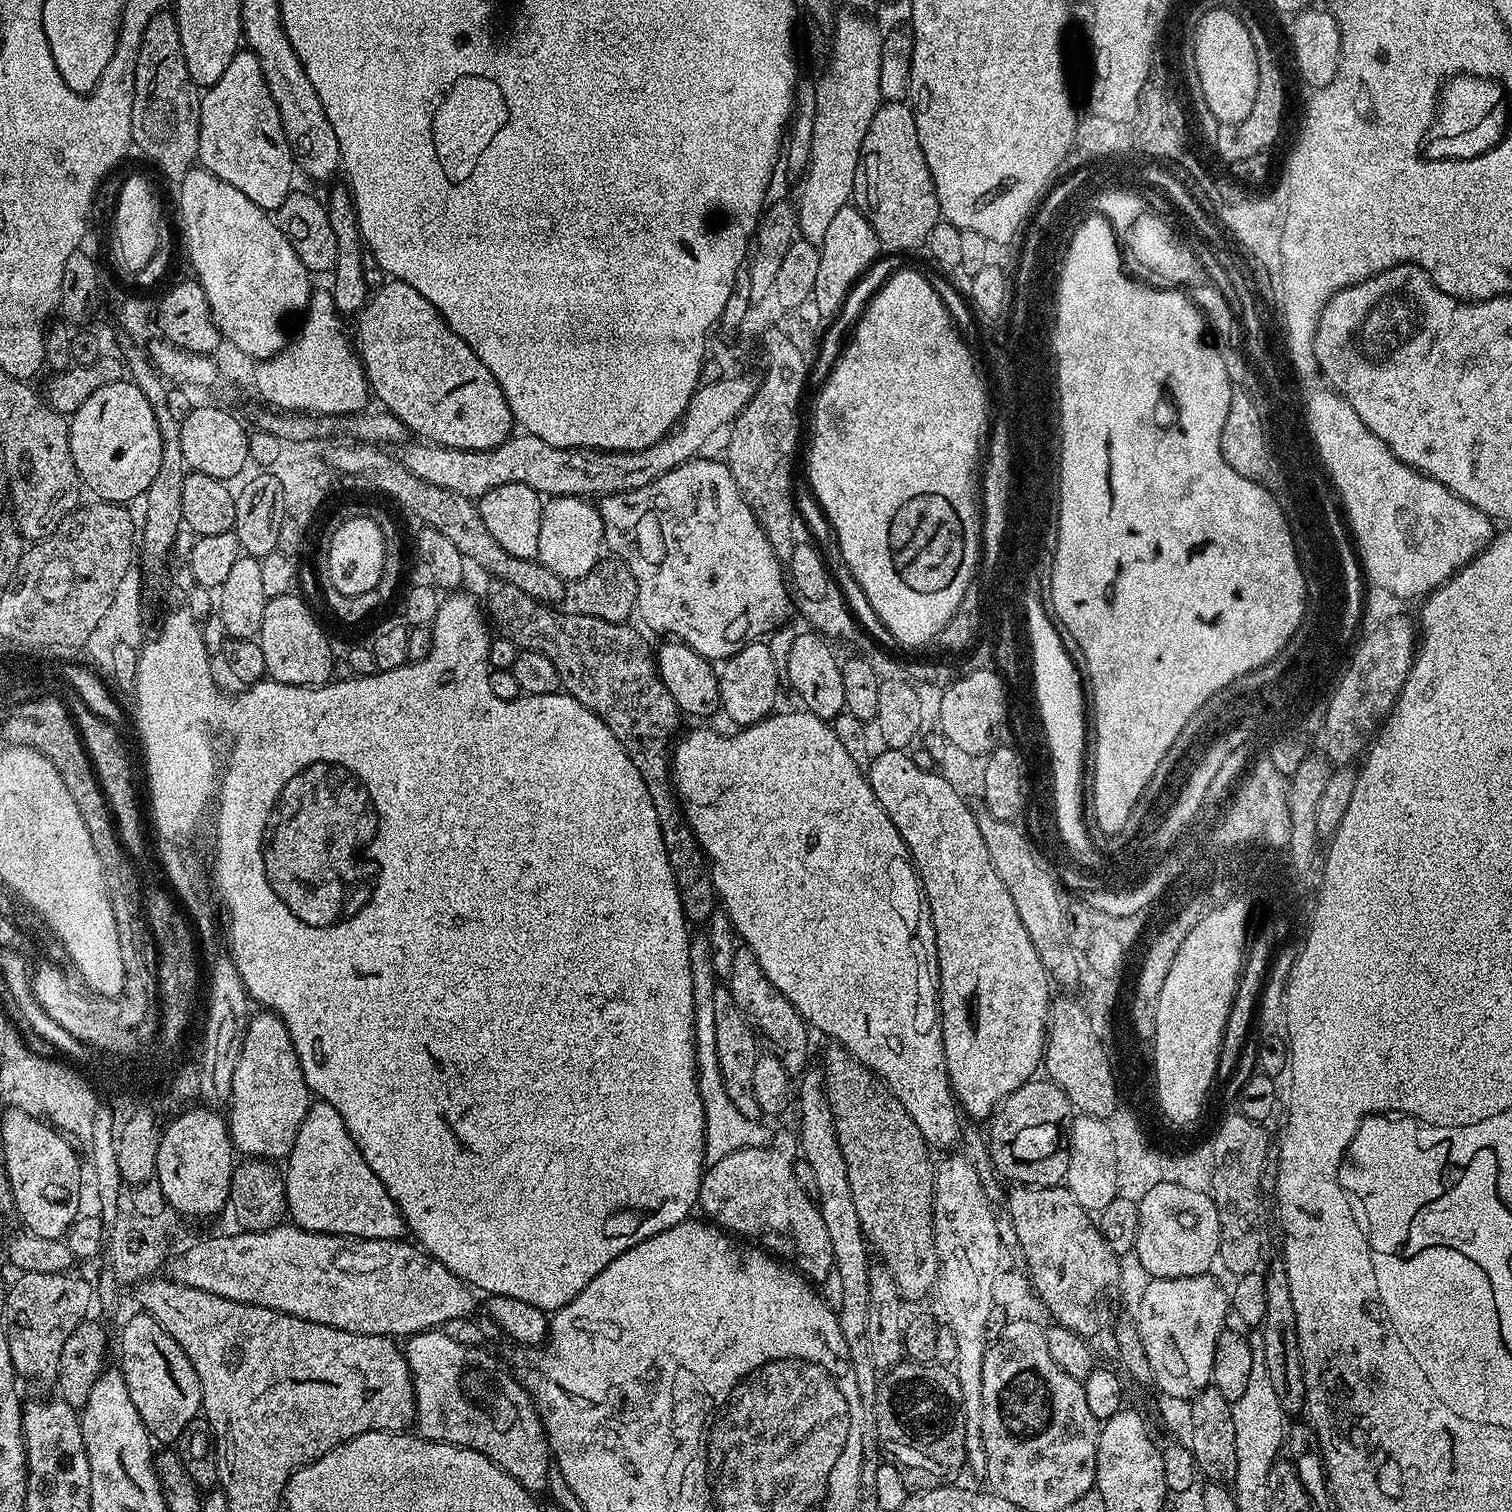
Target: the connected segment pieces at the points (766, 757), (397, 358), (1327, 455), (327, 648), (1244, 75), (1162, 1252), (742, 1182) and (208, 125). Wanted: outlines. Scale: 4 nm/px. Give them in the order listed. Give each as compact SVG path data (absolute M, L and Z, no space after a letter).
M777 711L756 724L741 727L733 736L723 736L712 728L690 729L684 737L681 735L675 741L670 752L670 779L673 789L692 835L704 851L722 912L724 908L729 922L744 939L741 941L752 951L754 958L758 958L766 978L770 978L774 987L796 1007L805 1024L815 1031L817 1028L818 1031L825 1032L829 1041L848 1049L854 1059L862 1062L887 1084L889 1092L898 1098L898 1102L902 1102L910 1118L914 1118L914 1124L919 1126L922 1138L929 1146L933 1149L952 1148L960 1140L962 1116L958 1111L956 1097L952 1095L952 1084L948 1081L948 1067L942 1042L938 1007L936 931L932 925L932 911L928 908L924 890L920 886L916 865L908 855L908 847L902 834L898 834L894 822L886 814L886 810L882 810L878 798L874 798L874 790L868 785L867 775L854 764L839 741L833 725L812 712L799 711Z
M393 279L387 283L371 293L358 316L358 355L368 375L371 395L375 399L377 396L384 403L381 405L397 416L409 433L417 432L421 441L462 450L490 450L503 444L513 435L514 421L506 394L502 386L498 386L494 374L486 370L478 354L470 350L466 341L440 317L433 304L414 290L414 286Z
M1322 392L1322 406L1320 408L1322 408L1322 416L1318 418L1318 426L1322 424L1322 436L1318 436L1318 444L1320 444L1321 467L1325 473L1328 473L1335 495L1338 497L1355 554L1367 579L1369 577L1380 589L1394 595L1391 597L1400 600L1407 600L1406 598L1414 598L1416 596L1420 598L1429 594L1436 587L1440 587L1454 573L1464 568L1473 557L1486 549L1490 538L1490 522L1484 512L1474 506L1470 506L1464 499L1458 498L1449 488L1442 486L1437 480L1431 480L1427 476L1416 472L1408 464L1402 463L1394 455L1390 447L1384 448L1374 436L1368 434L1367 427L1358 422L1356 414L1342 400L1338 400L1336 396Z
M296 595L271 597L266 606L266 614L262 614L258 639L262 654L266 657L266 676L290 688L324 686L333 679L332 644L323 626L316 621L315 614L308 609L307 602Z
M1230 8L1212 9L1208 12L1208 20L1202 20L1199 47L1197 48L1197 56L1199 56L1199 61L1196 63L1197 76L1200 79L1202 97L1206 100L1214 118L1216 118L1220 124L1237 124L1238 122L1242 122L1242 118L1246 118L1246 114L1250 114L1250 110L1254 107L1254 98L1258 94L1258 58L1256 57L1254 42L1251 41L1252 33L1251 27L1244 25L1242 18L1239 17L1237 12L1232 12Z
M1162 1182L1146 1191L1145 1198L1139 1203L1138 1210L1138 1238L1134 1249L1134 1256L1140 1259L1140 1264L1149 1273L1149 1277L1186 1278L1187 1276L1203 1276L1209 1271L1213 1263L1217 1263L1220 1255L1220 1223L1218 1210L1214 1206L1211 1195L1198 1190L1188 1190L1184 1186Z
M784 1132L780 1136L780 1142L784 1145L784 1151L782 1150L770 1150L771 1148L743 1148L740 1151L735 1151L734 1154L727 1155L726 1158L722 1159L721 1162L709 1165L704 1175L698 1184L697 1189L697 1203L700 1210L704 1210L703 1215L710 1219L717 1227L723 1228L732 1234L740 1235L741 1237L756 1241L761 1247L764 1247L767 1251L771 1252L773 1255L792 1263L797 1271L801 1275L804 1275L807 1279L814 1282L823 1282L828 1273L834 1270L835 1264L833 1262L833 1251L831 1249L830 1234L827 1233L826 1226L823 1225L822 1214L820 1212L819 1205L816 1204L815 1199L804 1190L803 1186L800 1184L796 1172L794 1170L794 1158L798 1156L799 1153L799 1139L795 1133Z
M236 52L222 78L201 95L198 160L205 170L222 178L222 182L230 182L234 190L242 190L250 202L265 210L280 208L293 191L292 143L262 74L260 59L254 53Z

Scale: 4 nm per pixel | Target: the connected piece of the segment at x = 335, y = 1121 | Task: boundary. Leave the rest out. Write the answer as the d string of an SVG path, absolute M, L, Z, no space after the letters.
M317 1099L309 1103L306 1118L298 1126L298 1138L286 1158L284 1189L288 1199L288 1216L291 1223L308 1232L329 1232L335 1236L357 1236L363 1240L398 1240L405 1235L406 1225L400 1207L390 1198L386 1186L370 1170L368 1160L362 1158L360 1146L354 1142L346 1122L334 1106Z

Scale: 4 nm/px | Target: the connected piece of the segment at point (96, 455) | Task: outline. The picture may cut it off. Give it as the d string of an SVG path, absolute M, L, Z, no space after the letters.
M119 380L110 386L102 386L95 394L90 394L78 410L71 413L68 426L70 438L70 454L74 458L74 466L78 470L83 487L93 492L93 497L104 502L127 505L128 500L136 500L145 495L154 482L154 474L158 474L158 466L162 466L162 434L158 434L158 422L154 418L154 410L150 402L146 402L146 394L138 390L138 386L127 380Z

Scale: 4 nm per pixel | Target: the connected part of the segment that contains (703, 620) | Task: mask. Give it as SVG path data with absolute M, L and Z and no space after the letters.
M720 458L690 459L666 472L664 476L659 476L654 482L650 482L646 486L638 486L638 490L619 492L613 496L603 497L599 501L598 507L604 527L604 543L607 551L609 553L612 551L613 557L623 561L637 581L635 611L644 619L645 626L653 628L656 632L665 632L665 637L679 640L681 644L690 646L695 652L702 654L710 661L723 662L729 656L738 654L738 650L742 650L748 644L759 641L769 629L779 629L787 621L784 619L788 616L788 607L791 606L792 600L788 597L790 588L786 583L786 572L782 567L782 561L777 558L776 552L770 546L758 518L742 498L742 494L738 490L738 482L734 482L734 474L728 469L727 463L723 459L716 459Z

